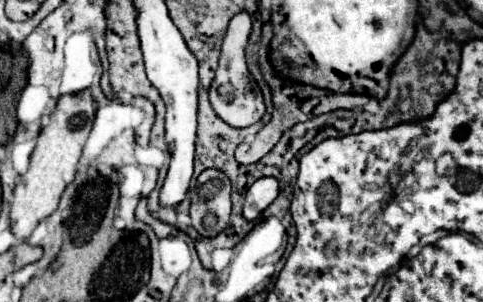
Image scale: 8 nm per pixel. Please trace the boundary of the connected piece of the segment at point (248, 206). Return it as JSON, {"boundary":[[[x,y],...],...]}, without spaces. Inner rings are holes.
{"boundary":[[[261,177],[257,179],[245,195],[243,203],[243,217],[245,219],[257,219],[279,195],[279,183],[275,177]]]}

